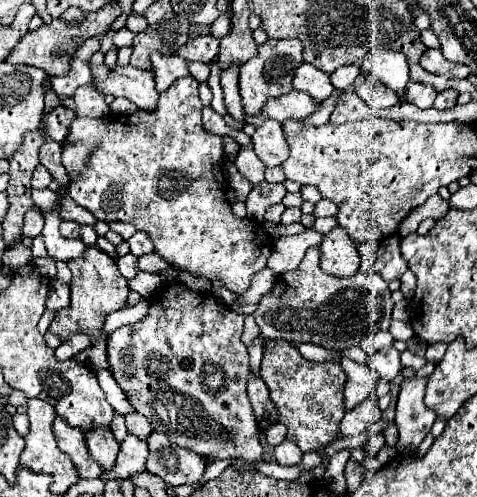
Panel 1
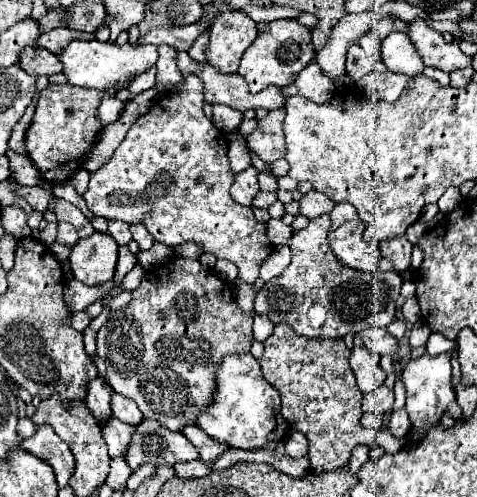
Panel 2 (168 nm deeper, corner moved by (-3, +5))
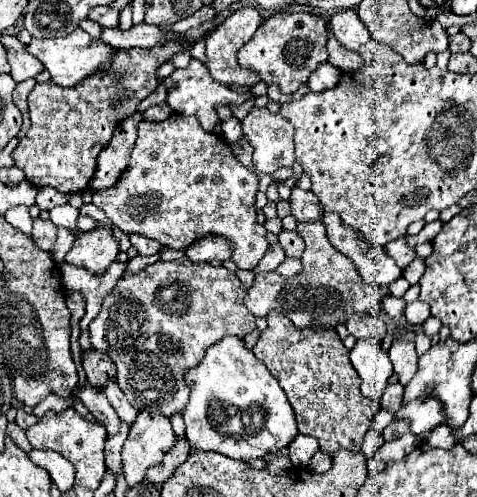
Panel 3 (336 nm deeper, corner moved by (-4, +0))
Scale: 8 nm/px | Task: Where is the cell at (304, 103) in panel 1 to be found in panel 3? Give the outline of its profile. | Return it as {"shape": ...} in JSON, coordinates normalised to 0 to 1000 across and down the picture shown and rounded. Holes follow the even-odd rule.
{"shape":[[[400,121],[400,129],[392,137],[371,137],[354,157],[342,161],[342,173],[350,177],[350,209],[367,221],[367,227],[379,233],[413,233],[421,254],[434,266],[451,266],[451,254],[459,245],[459,233],[451,225],[451,209],[472,209],[472,213],[488,213],[488,209],[505,209],[522,197],[530,197],[526,189],[497,189],[484,177],[476,177],[472,169],[459,169],[442,157],[438,141],[430,137],[430,129],[421,129],[417,121]]]}

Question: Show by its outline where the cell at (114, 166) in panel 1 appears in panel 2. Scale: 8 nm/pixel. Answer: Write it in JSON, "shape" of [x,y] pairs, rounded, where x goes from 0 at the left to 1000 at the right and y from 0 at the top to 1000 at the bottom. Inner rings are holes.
{"shape":[[[394,151],[382,163],[382,179],[335,195],[306,231],[294,231],[239,304],[235,320],[189,352],[176,400],[197,433],[218,441],[252,441],[264,449],[298,449],[327,485],[352,497],[407,485],[428,497],[428,509],[444,509],[453,521],[491,529],[499,537],[499,557],[512,569],[537,569],[545,529],[553,529],[574,497],[558,473],[558,449],[549,453],[537,445],[524,416],[512,416],[482,396],[491,348],[478,332],[474,272],[461,268],[428,231],[423,179],[428,167],[411,151]]]}

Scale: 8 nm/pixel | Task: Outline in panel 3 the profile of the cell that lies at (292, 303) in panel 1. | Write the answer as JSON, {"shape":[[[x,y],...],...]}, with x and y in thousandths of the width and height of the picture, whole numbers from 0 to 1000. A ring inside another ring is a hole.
{"shape":[[[623,447],[618,467],[639,483],[639,511],[635,511],[635,543],[618,559],[581,555],[581,547],[535,551],[530,575],[518,584],[514,616],[530,636],[560,636],[568,624],[597,628],[606,644],[623,660],[644,660],[648,648],[673,660],[694,660],[711,648],[723,648],[744,628],[786,628],[799,616],[799,596],[811,584],[786,584],[778,571],[757,563],[744,531],[727,523],[715,507],[706,507],[686,475],[681,455],[669,447]]]}

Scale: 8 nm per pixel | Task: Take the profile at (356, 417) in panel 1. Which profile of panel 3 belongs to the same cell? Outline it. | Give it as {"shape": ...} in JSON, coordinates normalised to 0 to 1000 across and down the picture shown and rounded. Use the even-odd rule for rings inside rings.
{"shape":[[[816,773],[807,793],[803,793],[803,817],[816,825],[816,829],[832,829],[841,821],[841,809],[845,809],[845,773]]]}

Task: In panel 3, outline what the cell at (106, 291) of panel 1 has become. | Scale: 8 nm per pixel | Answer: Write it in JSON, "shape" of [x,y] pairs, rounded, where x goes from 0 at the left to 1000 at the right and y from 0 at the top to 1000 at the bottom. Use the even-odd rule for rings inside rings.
{"shape":[[[203,455],[187,467],[170,467],[157,479],[153,499],[140,507],[136,527],[149,535],[182,539],[195,551],[216,551],[249,511],[249,491],[237,479],[233,459]]]}

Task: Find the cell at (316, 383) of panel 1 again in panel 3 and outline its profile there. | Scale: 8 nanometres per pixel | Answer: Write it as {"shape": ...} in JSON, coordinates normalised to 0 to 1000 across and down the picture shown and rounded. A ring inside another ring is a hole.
{"shape":[[[564,628],[560,664],[547,668],[530,712],[551,724],[597,785],[627,869],[660,877],[673,893],[673,909],[698,918],[715,901],[732,901],[736,909],[757,905],[790,813],[757,797],[757,761],[736,736],[732,704],[719,696],[702,660],[631,664],[589,628]]]}

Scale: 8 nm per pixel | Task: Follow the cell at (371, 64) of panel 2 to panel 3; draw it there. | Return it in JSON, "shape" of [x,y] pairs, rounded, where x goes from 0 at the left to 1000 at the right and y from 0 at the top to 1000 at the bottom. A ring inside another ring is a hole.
{"shape":[[[715,20],[702,24],[690,40],[694,48],[694,64],[698,72],[732,101],[748,101],[757,97],[765,85],[774,85],[774,64],[765,56],[765,48],[757,48],[753,32],[744,20]]]}

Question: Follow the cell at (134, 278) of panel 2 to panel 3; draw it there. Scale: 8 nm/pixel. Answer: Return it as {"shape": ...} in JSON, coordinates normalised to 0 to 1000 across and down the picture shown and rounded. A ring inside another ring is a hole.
{"shape":[[[128,527],[124,539],[128,539],[136,579],[166,584],[182,604],[182,624],[170,644],[170,664],[182,664],[187,648],[195,644],[195,636],[208,624],[212,596],[220,596],[220,588],[229,588],[229,579],[237,575],[237,563],[249,563],[258,555],[258,531],[237,527],[224,539],[224,547],[216,547],[216,551],[195,551],[182,539],[161,539],[140,527]]]}

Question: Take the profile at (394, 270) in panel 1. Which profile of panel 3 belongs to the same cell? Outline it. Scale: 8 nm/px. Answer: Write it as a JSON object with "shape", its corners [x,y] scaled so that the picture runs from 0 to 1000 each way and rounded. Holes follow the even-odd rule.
{"shape":[[[849,479],[816,487],[807,499],[811,499],[811,511],[816,511],[816,515],[832,527],[832,535],[841,535],[841,539],[849,539],[849,535],[870,519],[870,503],[862,503],[862,499],[849,491]]]}

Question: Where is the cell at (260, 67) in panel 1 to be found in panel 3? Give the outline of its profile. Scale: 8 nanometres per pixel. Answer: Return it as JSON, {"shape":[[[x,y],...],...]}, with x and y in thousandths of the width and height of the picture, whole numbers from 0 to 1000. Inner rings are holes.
{"shape":[[[581,24],[560,36],[535,72],[497,105],[497,121],[509,137],[539,137],[556,169],[581,169],[589,185],[614,189],[627,173],[644,169],[656,141],[686,125],[686,44],[673,32],[644,24]]]}

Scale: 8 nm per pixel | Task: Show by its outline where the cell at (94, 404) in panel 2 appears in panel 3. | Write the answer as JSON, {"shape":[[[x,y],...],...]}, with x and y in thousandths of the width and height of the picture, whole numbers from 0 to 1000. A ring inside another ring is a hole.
{"shape":[[[187,700],[170,708],[170,724],[174,724],[174,744],[182,753],[182,765],[191,773],[203,773],[208,781],[216,781],[220,765],[241,761],[241,732],[229,724],[224,712],[212,712],[199,700]]]}

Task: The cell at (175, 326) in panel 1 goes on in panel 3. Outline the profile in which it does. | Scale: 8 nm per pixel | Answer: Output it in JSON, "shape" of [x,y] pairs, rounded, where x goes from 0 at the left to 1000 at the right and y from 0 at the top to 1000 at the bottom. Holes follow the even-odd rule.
{"shape":[[[392,515],[358,527],[325,527],[291,547],[258,551],[237,588],[216,600],[203,640],[187,652],[191,692],[208,708],[229,708],[229,720],[245,736],[245,769],[266,805],[287,825],[358,837],[384,829],[396,805],[396,777],[388,773],[388,740],[413,736],[430,704],[480,672],[514,680],[535,660],[535,636],[509,612],[518,579],[493,555],[493,547],[468,535],[442,535],[434,527],[400,527]]]}

